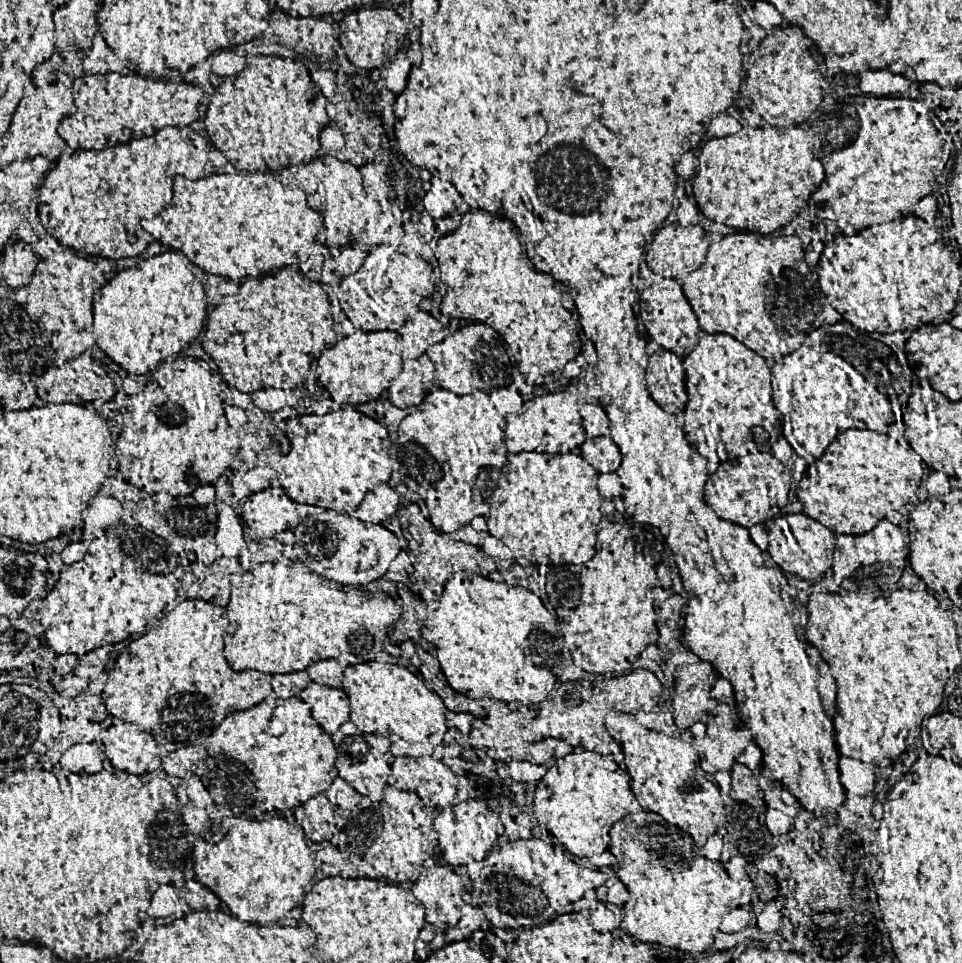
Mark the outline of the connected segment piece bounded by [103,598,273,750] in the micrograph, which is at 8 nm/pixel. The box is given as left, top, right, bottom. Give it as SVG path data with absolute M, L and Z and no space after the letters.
M201 598L185 600L173 612L157 620L149 630L135 636L125 654L119 656L115 670L109 674L103 700L107 710L123 722L137 724L149 732L167 750L181 746L201 746L225 716L247 710L263 702L271 692L271 674L259 670L233 670L225 660L225 636L229 630L227 610Z

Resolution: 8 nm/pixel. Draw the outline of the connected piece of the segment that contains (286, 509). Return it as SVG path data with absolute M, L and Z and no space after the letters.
M281 486L255 492L243 504L243 520L257 532L257 536L273 538L279 532L295 528L295 502Z

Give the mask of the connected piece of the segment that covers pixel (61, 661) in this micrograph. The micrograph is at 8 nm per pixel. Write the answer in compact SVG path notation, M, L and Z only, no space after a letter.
M61 654L55 660L55 670L57 670L59 676L65 676L65 674L75 672L77 664L79 664L79 658L75 654Z

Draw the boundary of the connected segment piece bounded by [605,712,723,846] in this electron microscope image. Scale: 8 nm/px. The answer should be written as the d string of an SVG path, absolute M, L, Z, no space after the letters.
M609 712L605 724L611 736L623 746L625 764L631 774L631 790L639 806L683 828L695 838L699 846L703 846L707 836L715 834L721 822L723 806L721 806L721 790L717 788L717 784L705 780L697 772L693 746L683 740L669 738L663 732L643 728L635 720L635 716L627 712Z

